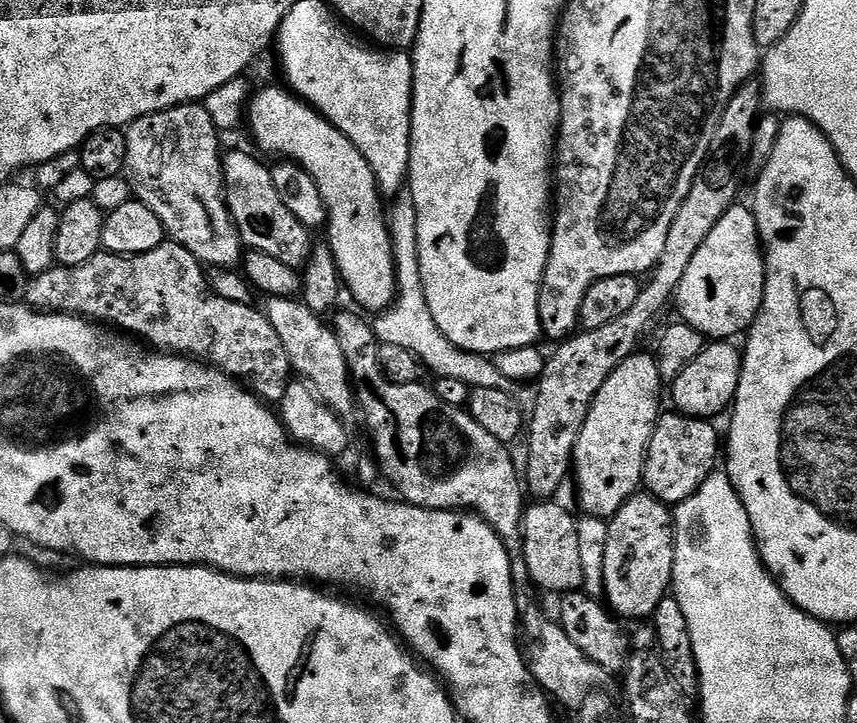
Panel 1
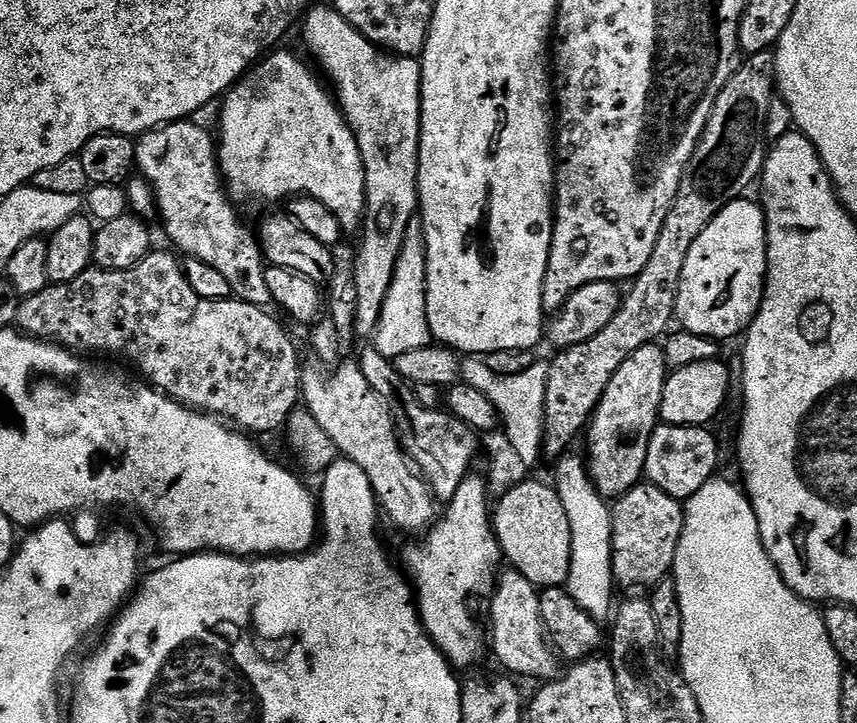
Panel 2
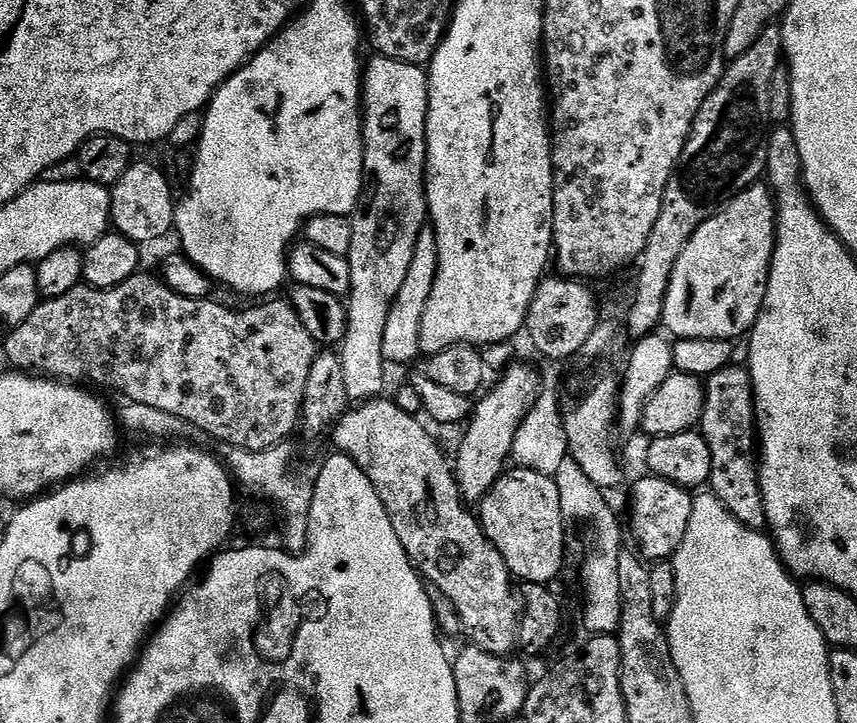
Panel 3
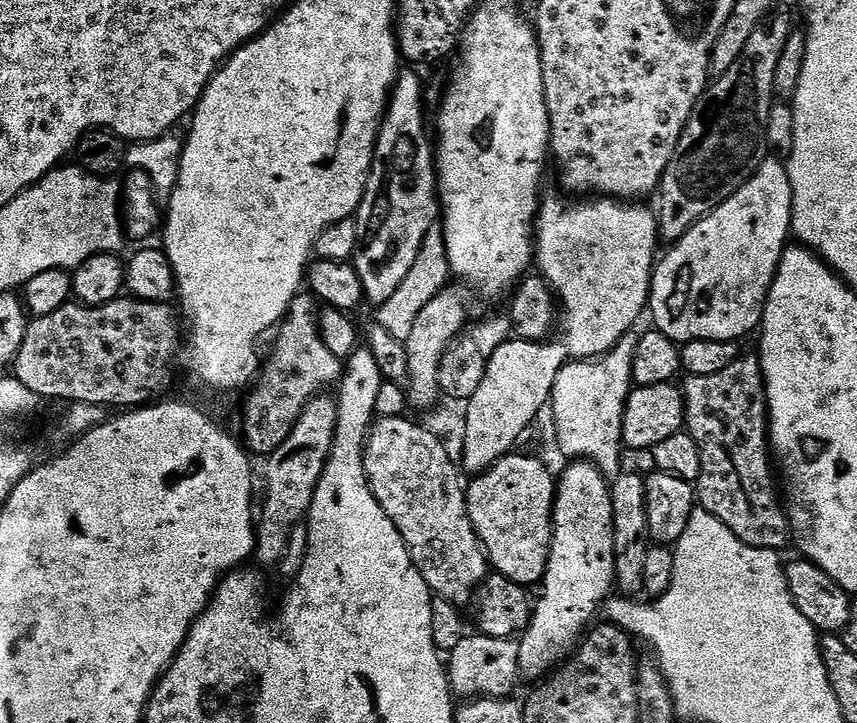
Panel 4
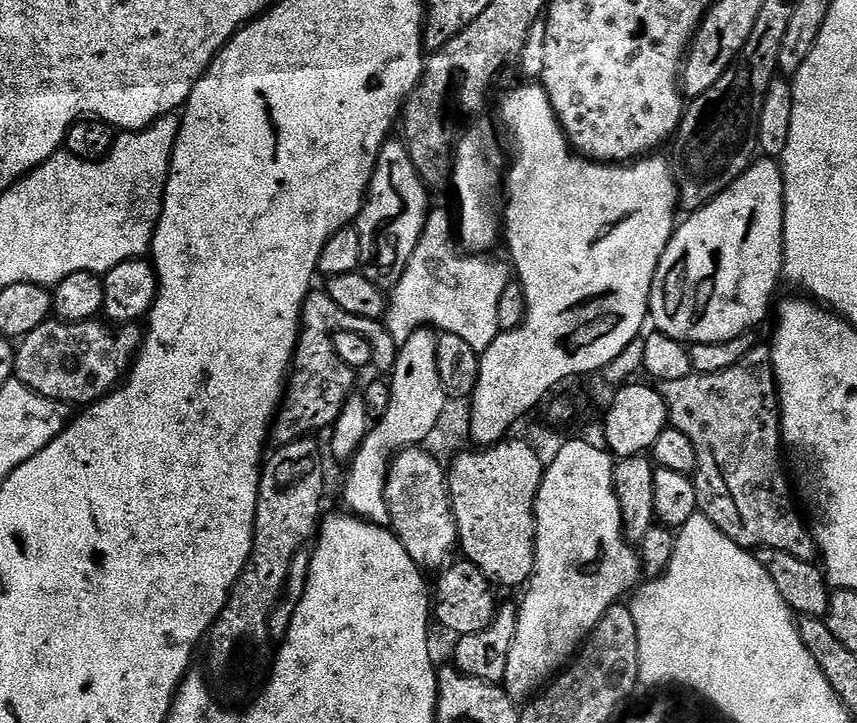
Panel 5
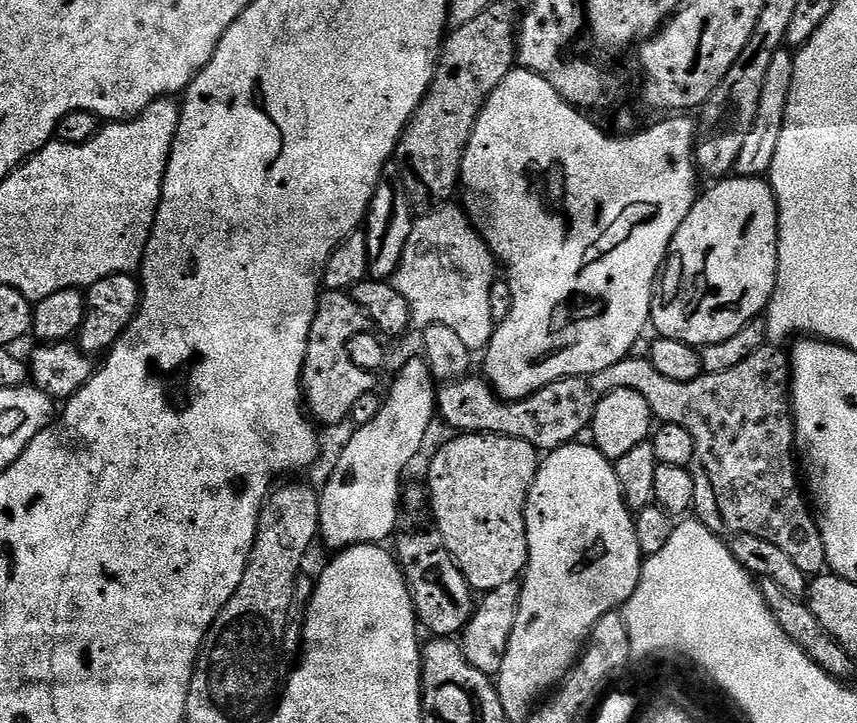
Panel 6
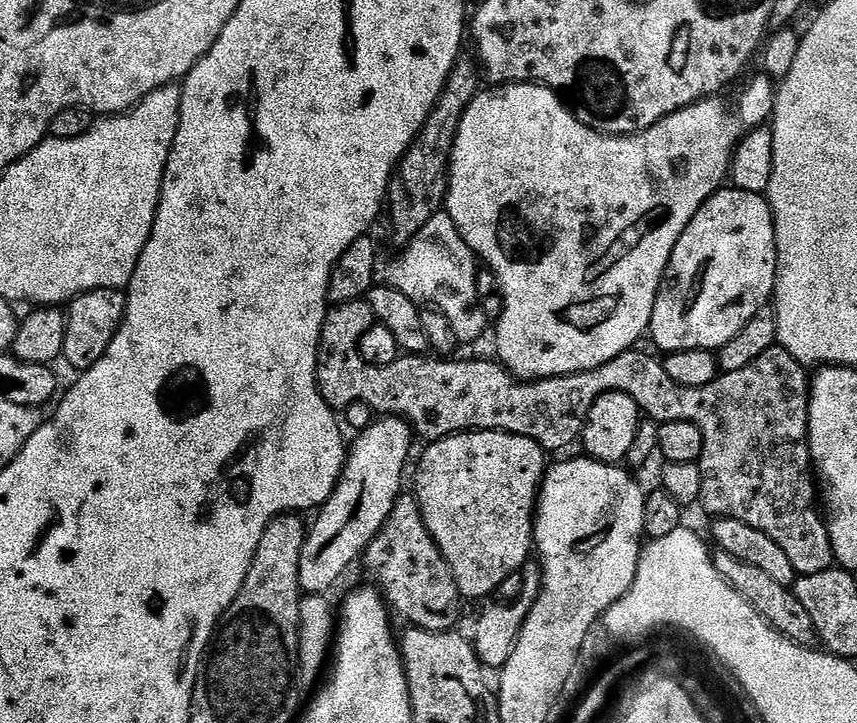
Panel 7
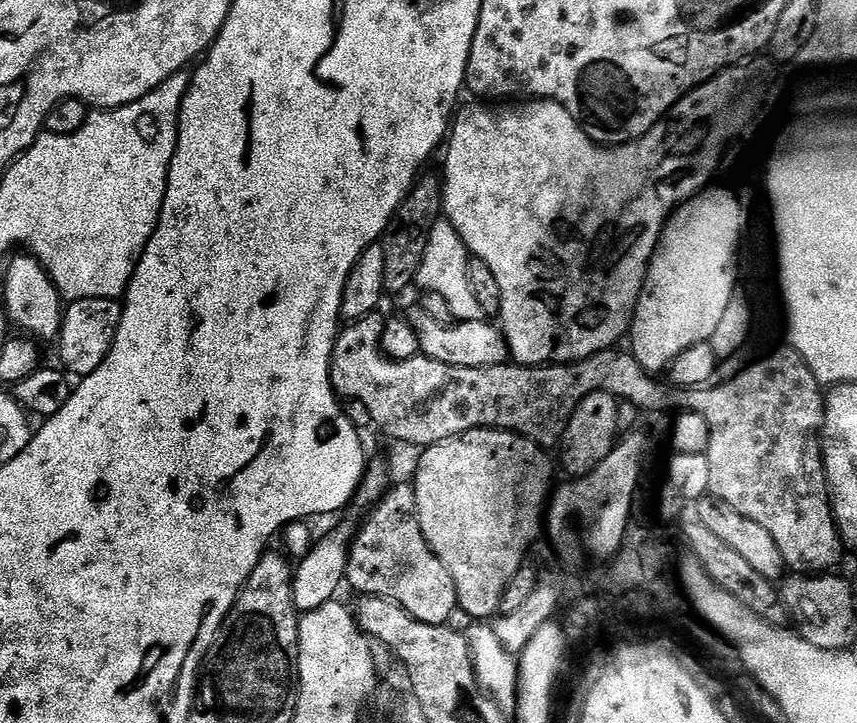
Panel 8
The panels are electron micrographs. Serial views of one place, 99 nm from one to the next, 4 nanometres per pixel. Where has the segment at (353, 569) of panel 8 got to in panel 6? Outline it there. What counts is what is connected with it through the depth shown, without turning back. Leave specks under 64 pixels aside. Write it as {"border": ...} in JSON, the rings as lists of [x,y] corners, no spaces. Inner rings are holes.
{"border":[[[435,530],[429,532],[408,532],[400,541],[395,541],[394,555],[404,571],[412,601],[416,607],[416,618],[432,631],[436,638],[452,638],[463,633],[472,619],[474,611],[474,589],[466,582],[462,570],[452,561],[446,550],[444,539]]]}

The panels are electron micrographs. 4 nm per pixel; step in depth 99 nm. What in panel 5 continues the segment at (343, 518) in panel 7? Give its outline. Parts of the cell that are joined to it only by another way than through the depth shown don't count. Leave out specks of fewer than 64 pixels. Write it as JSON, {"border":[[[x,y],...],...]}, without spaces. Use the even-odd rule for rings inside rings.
{"border":[[[431,327],[419,328],[410,334],[404,344],[399,345],[396,364],[390,371],[390,410],[386,410],[386,414],[369,427],[367,438],[347,465],[349,468],[348,477],[344,480],[344,504],[348,508],[345,509],[361,520],[369,520],[371,524],[384,526],[392,519],[386,500],[386,486],[393,460],[404,449],[425,443],[450,399],[438,374],[437,339],[437,333]]]}

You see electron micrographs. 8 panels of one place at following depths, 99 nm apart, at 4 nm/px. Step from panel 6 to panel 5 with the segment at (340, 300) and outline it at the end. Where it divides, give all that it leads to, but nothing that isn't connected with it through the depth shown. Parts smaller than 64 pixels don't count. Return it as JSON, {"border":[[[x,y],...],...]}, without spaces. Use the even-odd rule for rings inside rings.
{"border":[[[313,290],[309,292],[304,300],[304,315],[300,325],[300,341],[296,343],[296,354],[290,369],[290,379],[286,384],[286,391],[280,406],[279,415],[277,415],[272,430],[270,440],[273,445],[283,446],[292,444],[295,440],[302,440],[311,437],[313,434],[320,434],[323,430],[331,429],[332,425],[341,414],[343,406],[348,401],[349,396],[355,393],[354,376],[355,369],[346,365],[336,351],[334,346],[334,336],[338,332],[362,333],[371,342],[373,350],[377,353],[376,368],[386,374],[389,373],[396,364],[396,357],[399,353],[399,345],[394,342],[393,335],[390,334],[387,325],[383,321],[361,318],[358,314],[346,314],[338,302],[326,290]]]}

